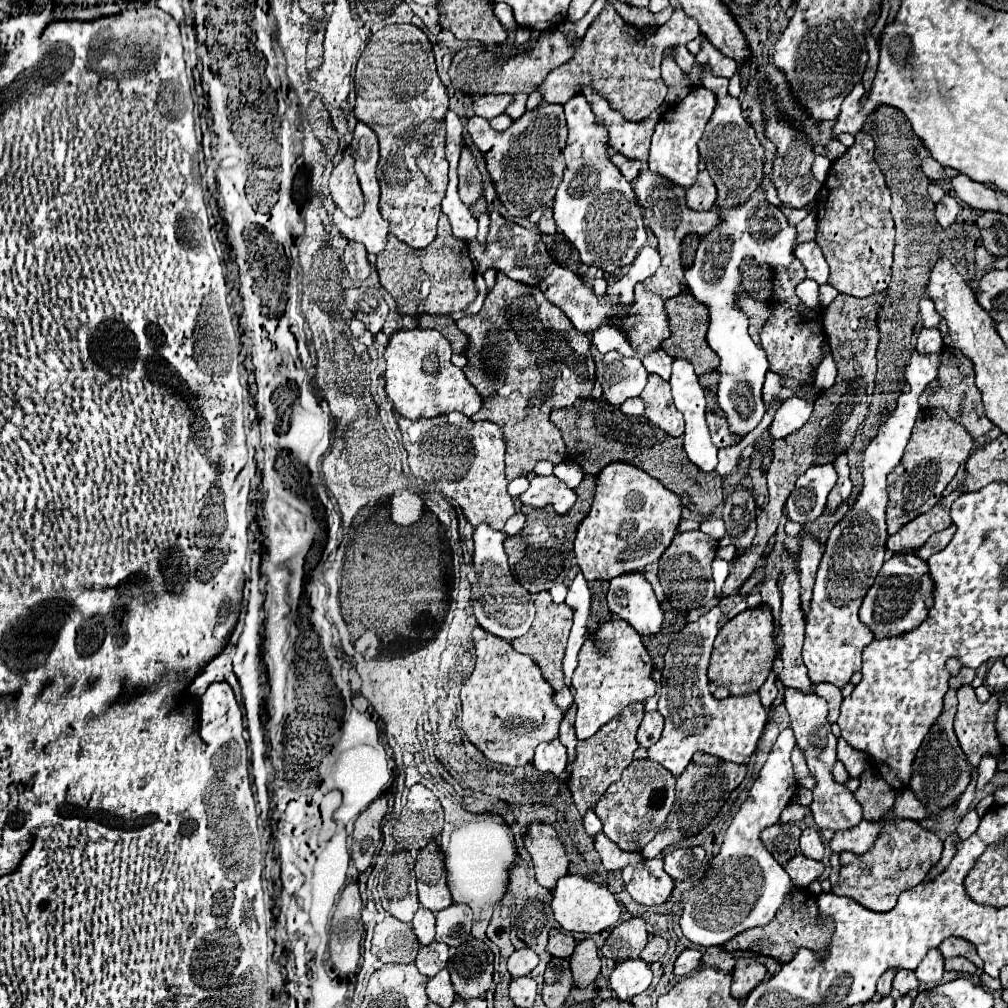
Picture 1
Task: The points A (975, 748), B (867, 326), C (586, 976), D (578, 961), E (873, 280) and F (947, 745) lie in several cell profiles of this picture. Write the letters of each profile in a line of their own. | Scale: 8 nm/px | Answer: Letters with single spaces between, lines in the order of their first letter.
A
B
C D
E
F

